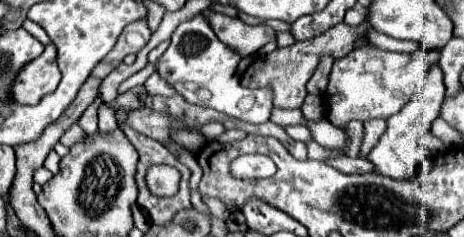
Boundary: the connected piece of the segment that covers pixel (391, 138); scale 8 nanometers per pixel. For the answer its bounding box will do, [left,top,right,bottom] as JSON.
[366,66,444,180]

